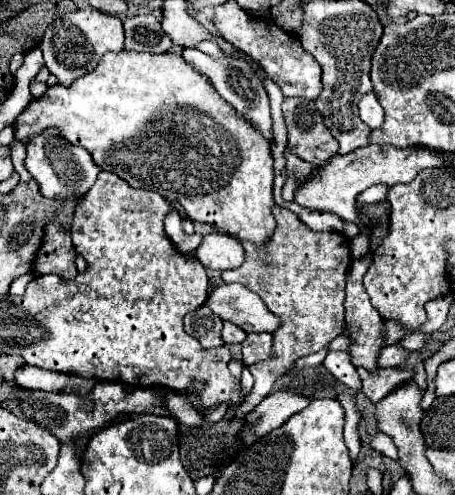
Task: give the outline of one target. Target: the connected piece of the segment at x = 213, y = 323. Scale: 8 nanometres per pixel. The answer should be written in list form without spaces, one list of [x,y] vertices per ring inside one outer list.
[[[200,306],[194,312],[188,312],[183,319],[186,334],[194,336],[202,348],[218,348],[224,344],[220,336],[222,318],[210,312],[208,306]]]

